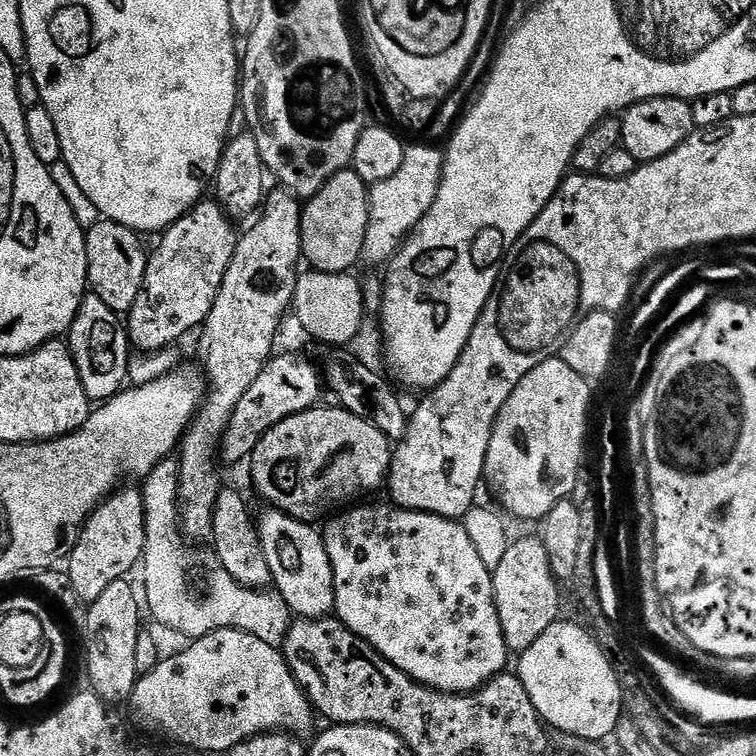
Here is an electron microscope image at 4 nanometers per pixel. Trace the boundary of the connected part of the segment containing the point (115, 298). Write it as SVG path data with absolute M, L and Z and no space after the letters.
M99 221L94 227L87 229L87 274L91 293L102 299L112 312L125 315L133 306L144 284L148 252L145 251L139 238L131 228L121 226L112 221Z

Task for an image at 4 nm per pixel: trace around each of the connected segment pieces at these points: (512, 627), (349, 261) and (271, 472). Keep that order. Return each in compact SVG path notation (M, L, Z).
M537 535L513 539L505 557L492 573L492 589L503 640L511 653L524 653L560 618L562 594L554 570L549 565L549 552L543 539Z
M351 170L336 172L334 178L324 184L322 190L318 194L312 196L307 203L303 205L300 214L300 250L305 261L309 260L311 267L318 272L334 272L334 273L351 273L355 264L361 263L360 255L362 254L362 242L366 242L366 226L368 225L368 194L369 185L362 182L362 178L358 178L358 174Z
M315 406L306 412L298 412L293 416L288 416L287 419L275 424L270 431L261 438L258 446L252 452L250 457L250 465L252 464L252 480L256 483L256 488L260 491L260 496L264 500L269 500L273 509L285 512L287 516L293 516L296 520L305 522L323 521L325 518L331 517L333 514L339 513L341 510L347 509L349 506L355 505L363 496L368 496L371 492L376 492L385 487L388 479L388 471L392 465L392 454L394 451L393 445L390 443L387 436L382 434L382 430L375 428L370 422L366 422L362 418L358 418L354 414L350 414L339 406L333 408L322 408L323 406Z

